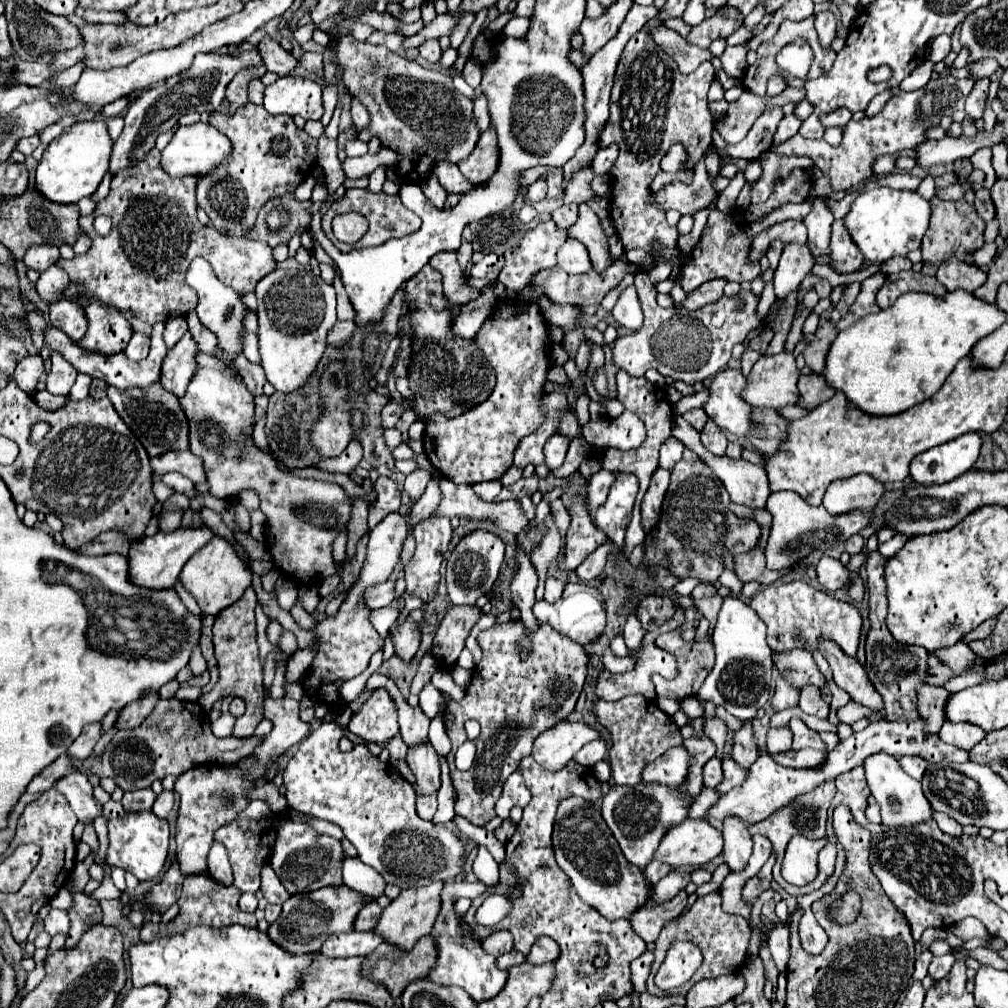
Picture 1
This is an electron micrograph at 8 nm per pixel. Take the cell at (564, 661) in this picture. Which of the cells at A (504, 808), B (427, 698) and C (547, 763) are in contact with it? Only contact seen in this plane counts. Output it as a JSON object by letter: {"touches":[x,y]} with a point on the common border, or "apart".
{"A":{"touches":[502,790]},"B":{"touches":[449,711]},"C":{"touches":[544,732]}}

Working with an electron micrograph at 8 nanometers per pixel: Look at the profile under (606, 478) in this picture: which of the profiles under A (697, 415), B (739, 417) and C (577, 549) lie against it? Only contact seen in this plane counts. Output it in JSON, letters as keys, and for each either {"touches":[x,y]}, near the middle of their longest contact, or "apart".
{"A":"apart","B":"apart","C":{"touches":[586,506]}}

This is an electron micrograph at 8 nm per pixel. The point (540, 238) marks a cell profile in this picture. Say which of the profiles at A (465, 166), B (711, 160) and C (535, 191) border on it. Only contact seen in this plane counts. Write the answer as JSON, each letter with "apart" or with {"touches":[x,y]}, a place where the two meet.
{"A":"apart","B":"apart","C":"apart"}

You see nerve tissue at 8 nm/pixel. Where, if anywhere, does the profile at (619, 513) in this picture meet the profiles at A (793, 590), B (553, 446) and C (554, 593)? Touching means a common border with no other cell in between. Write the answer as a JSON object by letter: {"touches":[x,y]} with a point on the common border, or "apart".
{"A":"apart","B":"apart","C":"apart"}

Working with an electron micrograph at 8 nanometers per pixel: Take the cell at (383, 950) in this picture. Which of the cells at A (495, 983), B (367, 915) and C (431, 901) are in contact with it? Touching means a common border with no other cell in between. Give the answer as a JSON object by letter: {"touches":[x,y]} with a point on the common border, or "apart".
{"A":{"touches":[436,954]},"B":"apart","C":{"touches":[400,948]}}

